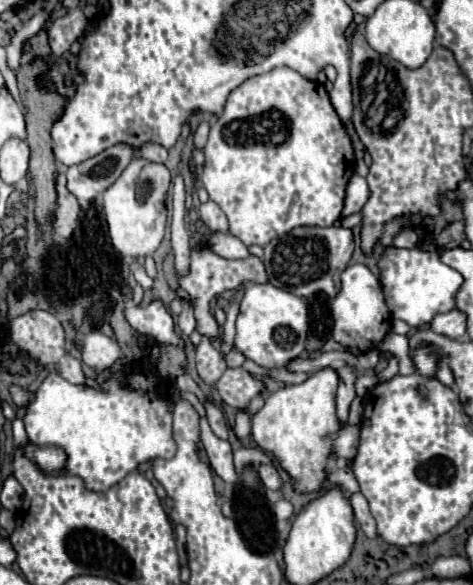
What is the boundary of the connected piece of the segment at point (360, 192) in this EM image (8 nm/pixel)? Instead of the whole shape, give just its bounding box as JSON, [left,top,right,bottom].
[342,175,370,217]

